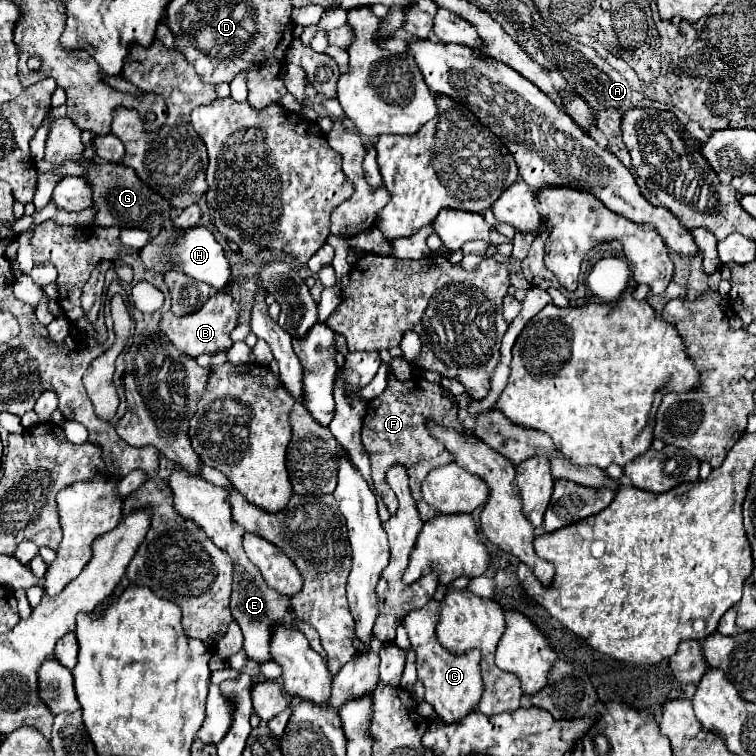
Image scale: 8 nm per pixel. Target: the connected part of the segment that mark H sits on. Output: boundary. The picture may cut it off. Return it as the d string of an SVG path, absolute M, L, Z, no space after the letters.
M167 224L165 228L161 228L161 232L157 232L153 236L153 242L141 250L141 260L143 260L145 268L151 268L151 270L159 270L159 272L167 272L171 268L181 270L187 276L213 286L217 292L223 292L235 280L235 276L231 272L231 264L225 258L221 244L203 226L191 228L187 232L177 232Z

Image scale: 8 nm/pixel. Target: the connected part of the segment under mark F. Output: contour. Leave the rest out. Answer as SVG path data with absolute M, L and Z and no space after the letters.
M413 376L411 380L405 380L405 382L401 382L397 378L389 378L383 394L367 404L367 416L363 420L363 446L371 458L375 492L383 498L387 510L391 514L395 514L398 499L389 490L389 484L385 482L385 474L395 464L405 466L407 474L411 476L411 494L417 502L417 510L419 510L419 516L423 522L437 516L437 510L421 498L421 482L425 480L425 476L431 470L453 462L453 454L435 436L429 434L427 424L425 424L427 420L441 424L445 428L455 428L457 432L463 432L463 426L457 420L455 398L439 384L427 382L423 376Z

